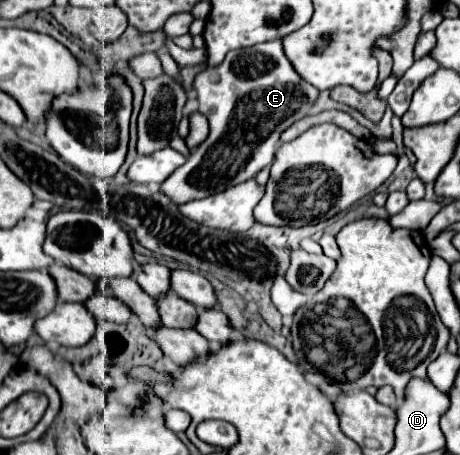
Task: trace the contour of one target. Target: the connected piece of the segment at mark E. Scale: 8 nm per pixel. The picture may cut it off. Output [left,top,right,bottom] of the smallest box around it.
[162,41,318,205]

